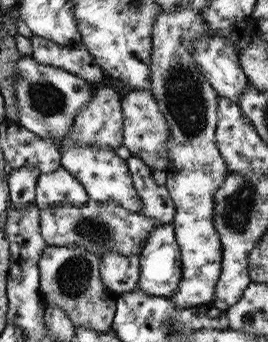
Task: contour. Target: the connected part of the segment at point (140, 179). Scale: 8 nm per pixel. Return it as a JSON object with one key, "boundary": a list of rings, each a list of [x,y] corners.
{"boundary":[[[136,157],[129,159],[129,168],[134,188],[144,204],[139,214],[157,220],[160,225],[172,223],[176,212],[174,202],[165,186],[153,181],[154,169]]]}

